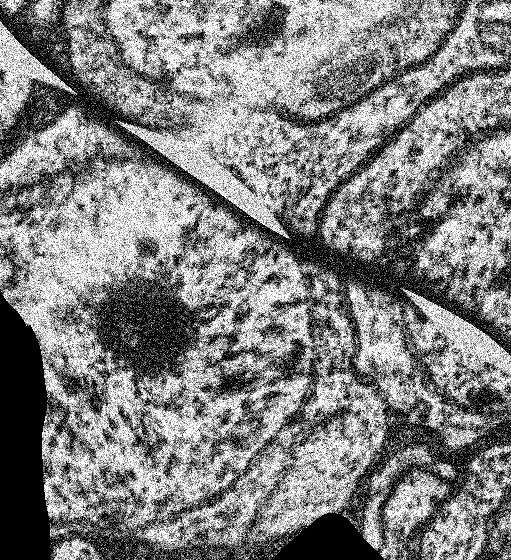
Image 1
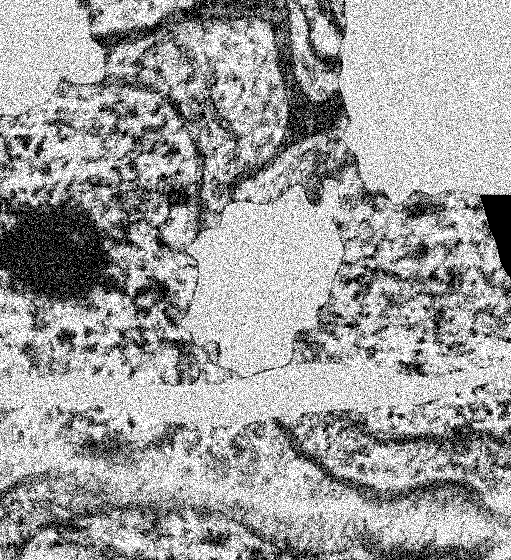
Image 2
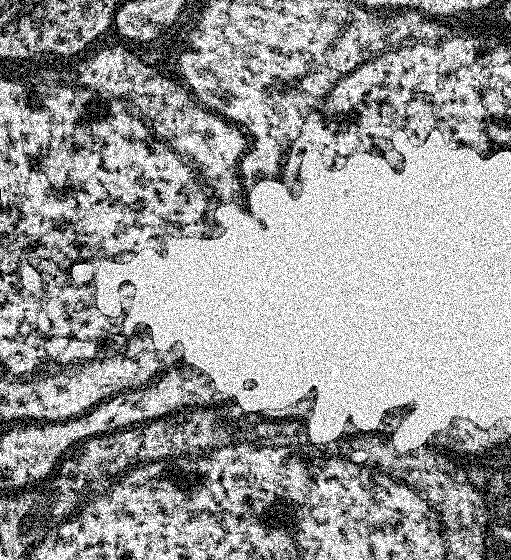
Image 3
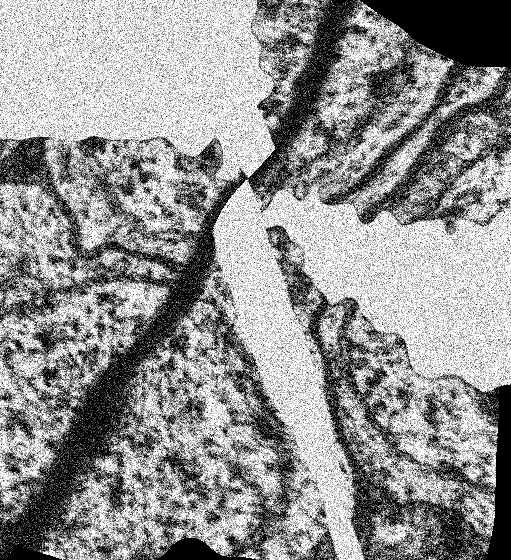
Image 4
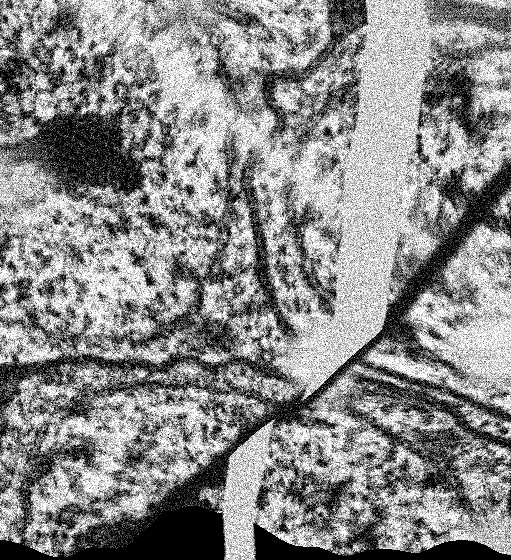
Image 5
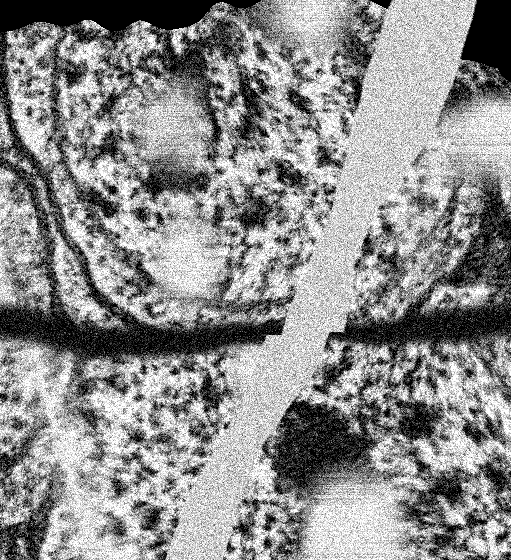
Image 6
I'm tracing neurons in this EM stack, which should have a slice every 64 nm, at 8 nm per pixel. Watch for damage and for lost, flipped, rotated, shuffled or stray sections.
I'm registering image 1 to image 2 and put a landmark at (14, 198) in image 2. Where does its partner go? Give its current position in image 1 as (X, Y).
(115, 375)

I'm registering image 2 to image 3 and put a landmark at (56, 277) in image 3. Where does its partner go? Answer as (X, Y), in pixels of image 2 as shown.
(418, 317)

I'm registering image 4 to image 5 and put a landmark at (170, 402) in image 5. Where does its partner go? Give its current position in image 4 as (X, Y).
(363, 360)

